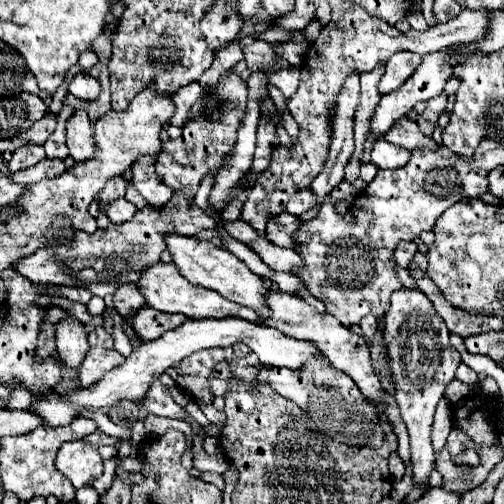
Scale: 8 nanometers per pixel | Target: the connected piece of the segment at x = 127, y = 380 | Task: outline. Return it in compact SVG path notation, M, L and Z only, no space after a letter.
M237 318L185 320L181 326L165 332L161 338L139 344L131 352L131 356L125 360L125 364L109 370L105 374L105 378L101 378L93 388L79 388L63 398L57 394L57 396L53 396L53 400L37 400L31 404L29 410L37 412L45 420L45 424L61 426L61 424L69 424L69 420L77 418L79 412L87 410L87 408L109 408L125 398L137 402L145 396L145 392L151 388L155 378L159 378L171 366L177 366L183 358L187 358L193 352L203 350L203 348L213 348L213 346L227 348L237 342L247 344L257 354L257 358L267 366L285 366L289 370L301 370L309 360L329 362L327 356L323 356L323 352L311 340L297 340L293 336L279 332L277 328L267 328L267 326L259 326L249 320L237 320Z

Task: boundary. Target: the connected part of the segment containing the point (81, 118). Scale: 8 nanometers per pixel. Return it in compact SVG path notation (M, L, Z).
M75 110L73 118L67 122L67 148L75 162L85 162L95 152L93 130L85 110Z

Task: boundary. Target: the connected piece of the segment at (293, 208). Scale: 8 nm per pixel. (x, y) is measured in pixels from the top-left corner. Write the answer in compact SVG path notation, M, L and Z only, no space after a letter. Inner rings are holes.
M305 188L305 190L297 192L297 196L291 196L291 200L287 202L287 212L293 216L301 216L313 204L315 204L315 194L309 188Z

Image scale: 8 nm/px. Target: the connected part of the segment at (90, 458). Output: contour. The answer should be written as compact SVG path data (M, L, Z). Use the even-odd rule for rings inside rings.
M75 440L65 442L59 448L55 468L73 484L75 490L79 490L103 474L103 460L93 446Z

